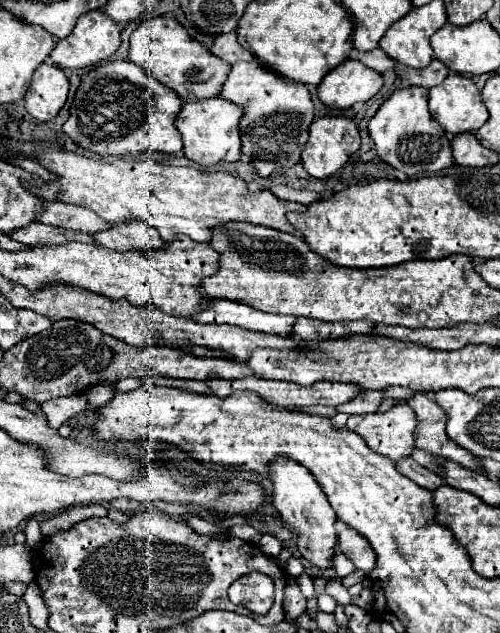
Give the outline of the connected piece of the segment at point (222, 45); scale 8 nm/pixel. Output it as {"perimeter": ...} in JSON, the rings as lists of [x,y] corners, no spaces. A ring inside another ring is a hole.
{"perimeter":[[[234,31],[232,33],[226,33],[226,35],[218,35],[210,51],[214,55],[218,55],[220,59],[228,61],[230,65],[236,63],[236,61],[250,61],[250,59],[254,59],[254,55],[238,43]]]}

